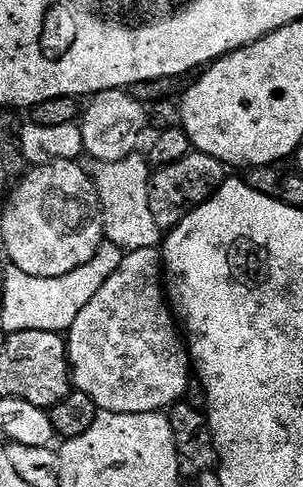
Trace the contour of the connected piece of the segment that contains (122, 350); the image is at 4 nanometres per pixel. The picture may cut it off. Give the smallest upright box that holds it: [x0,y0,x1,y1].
[65,248,193,412]

